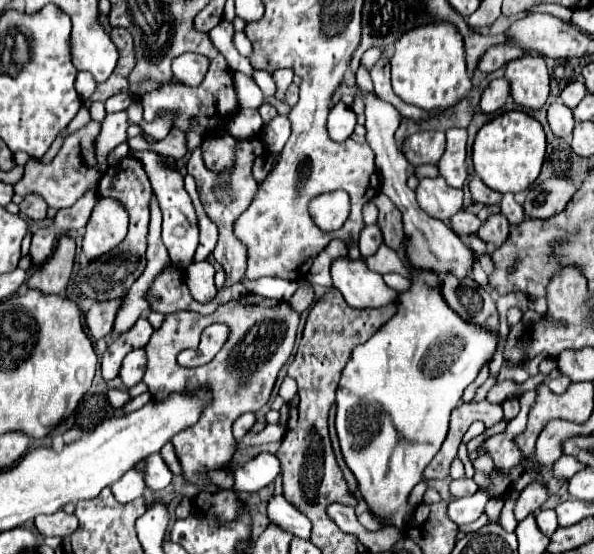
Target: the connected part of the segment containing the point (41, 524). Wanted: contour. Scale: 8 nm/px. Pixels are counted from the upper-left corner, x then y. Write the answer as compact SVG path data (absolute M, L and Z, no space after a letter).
M58 511L54 515L42 515L34 521L36 529L44 537L66 537L76 531L78 519L74 515L68 515L64 511Z

